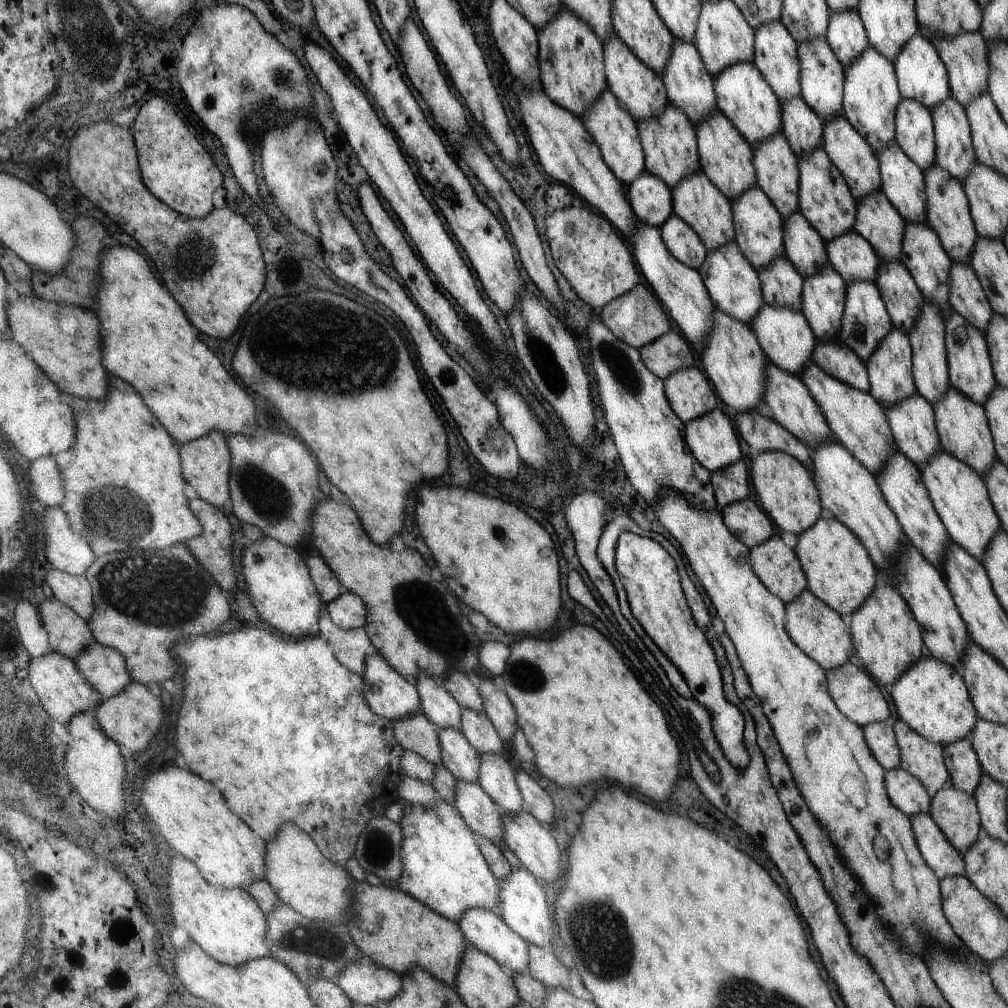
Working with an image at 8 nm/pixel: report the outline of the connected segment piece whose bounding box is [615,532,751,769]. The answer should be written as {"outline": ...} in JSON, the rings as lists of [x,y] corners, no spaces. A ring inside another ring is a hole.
{"outline":[[[622,532],[616,547],[615,567],[626,589],[632,614],[652,638],[653,648],[662,650],[678,667],[693,692],[693,698],[712,712],[713,730],[726,758],[735,767],[745,769],[751,761],[743,738],[746,719],[743,711],[724,694],[722,668],[710,640],[695,623],[695,617],[683,593],[675,558],[655,540]]]}

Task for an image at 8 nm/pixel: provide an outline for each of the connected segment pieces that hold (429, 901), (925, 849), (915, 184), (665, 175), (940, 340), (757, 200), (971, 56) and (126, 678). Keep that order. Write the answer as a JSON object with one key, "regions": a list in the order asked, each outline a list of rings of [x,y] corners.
{"regions":[[[[438,798],[429,805],[412,804],[410,801],[403,804],[403,816],[399,821],[403,832],[403,869],[393,884],[455,923],[460,922],[468,909],[498,908],[500,882],[482,856],[475,832],[452,801]]],[[[920,813],[910,818],[919,849],[940,880],[966,874],[966,859],[948,840],[935,819],[929,813]]],[[[892,141],[886,149],[876,153],[879,159],[879,171],[883,184],[881,190],[889,198],[892,206],[905,218],[905,222],[927,222],[926,176],[915,162],[902,150],[898,142]]],[[[669,102],[659,115],[640,121],[639,137],[646,151],[646,170],[659,176],[670,188],[675,189],[684,177],[702,170],[699,158],[698,130],[687,114]]],[[[926,299],[919,316],[919,325],[916,325],[915,329],[912,329],[908,334],[910,334],[911,347],[914,351],[914,377],[917,392],[934,405],[951,387],[943,311],[940,311],[935,303],[928,303]]],[[[758,184],[741,194],[735,201],[734,207],[735,240],[739,249],[757,271],[771,265],[777,258],[786,254],[785,220],[775,204]]],[[[980,31],[960,33],[956,36],[937,37],[931,40],[936,50],[947,65],[950,72],[951,96],[954,97],[964,108],[971,105],[976,97],[988,92],[990,88],[990,59],[988,58],[988,40]]],[[[101,642],[90,643],[75,661],[82,674],[106,699],[123,693],[132,682],[124,653]]]]}

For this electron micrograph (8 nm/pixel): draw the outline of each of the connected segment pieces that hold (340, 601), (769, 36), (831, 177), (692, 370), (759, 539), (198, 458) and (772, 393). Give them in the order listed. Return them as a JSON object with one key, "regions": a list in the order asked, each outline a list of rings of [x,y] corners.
{"regions":[[[[343,590],[338,598],[326,604],[333,623],[340,628],[355,629],[367,624],[367,606],[363,599],[352,591]]],[[[772,21],[755,28],[754,64],[761,70],[767,83],[780,101],[800,97],[802,94],[802,67],[799,62],[799,43],[791,31],[780,21]]],[[[823,144],[799,159],[799,210],[826,242],[853,229],[858,204],[841,170],[831,161]]],[[[691,366],[663,379],[667,398],[685,423],[711,413],[718,404],[718,398],[704,373],[696,366]]],[[[752,498],[723,506],[720,510],[731,533],[749,548],[768,541],[774,534],[772,522]]],[[[211,430],[212,434],[198,438],[196,442],[184,444],[184,478],[196,490],[196,494],[212,506],[222,506],[231,498],[231,450],[227,445],[227,436],[222,432]]],[[[768,360],[767,377],[767,393],[764,393],[762,404],[764,404],[764,411],[777,423],[780,423],[780,426],[787,427],[793,435],[796,435],[796,438],[799,438],[810,449],[821,445],[827,439],[835,438],[834,431],[823,415],[815,396],[798,377],[782,370],[770,360]]]]}

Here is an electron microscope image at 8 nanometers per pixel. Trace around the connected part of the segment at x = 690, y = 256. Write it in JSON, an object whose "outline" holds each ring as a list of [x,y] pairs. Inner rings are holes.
{"outline":[[[675,212],[664,222],[660,230],[668,250],[681,263],[698,271],[709,253],[700,234]]]}

